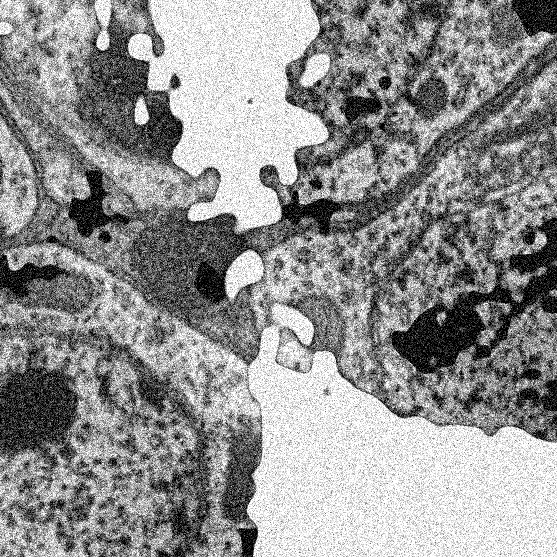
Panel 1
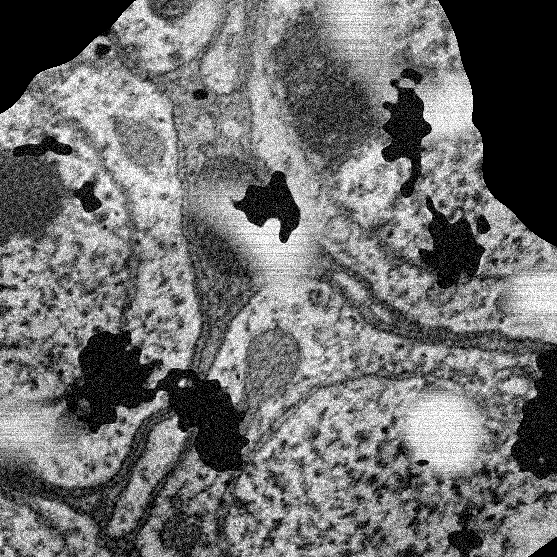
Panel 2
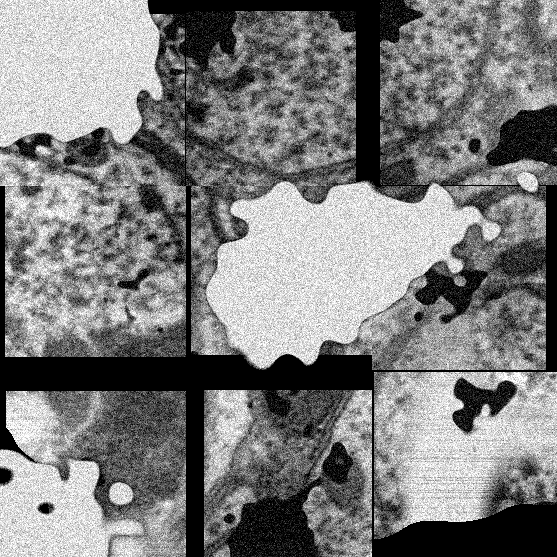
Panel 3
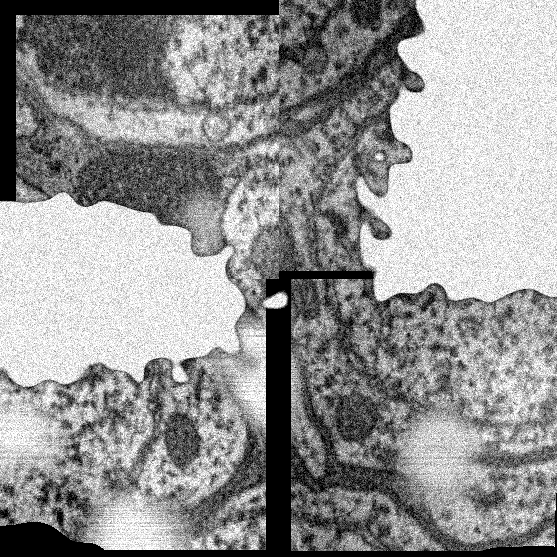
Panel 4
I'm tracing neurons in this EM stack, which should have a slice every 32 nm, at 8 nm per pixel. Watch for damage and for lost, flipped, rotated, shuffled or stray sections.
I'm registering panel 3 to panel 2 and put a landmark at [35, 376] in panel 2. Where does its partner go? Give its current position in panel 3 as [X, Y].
[527, 320]

